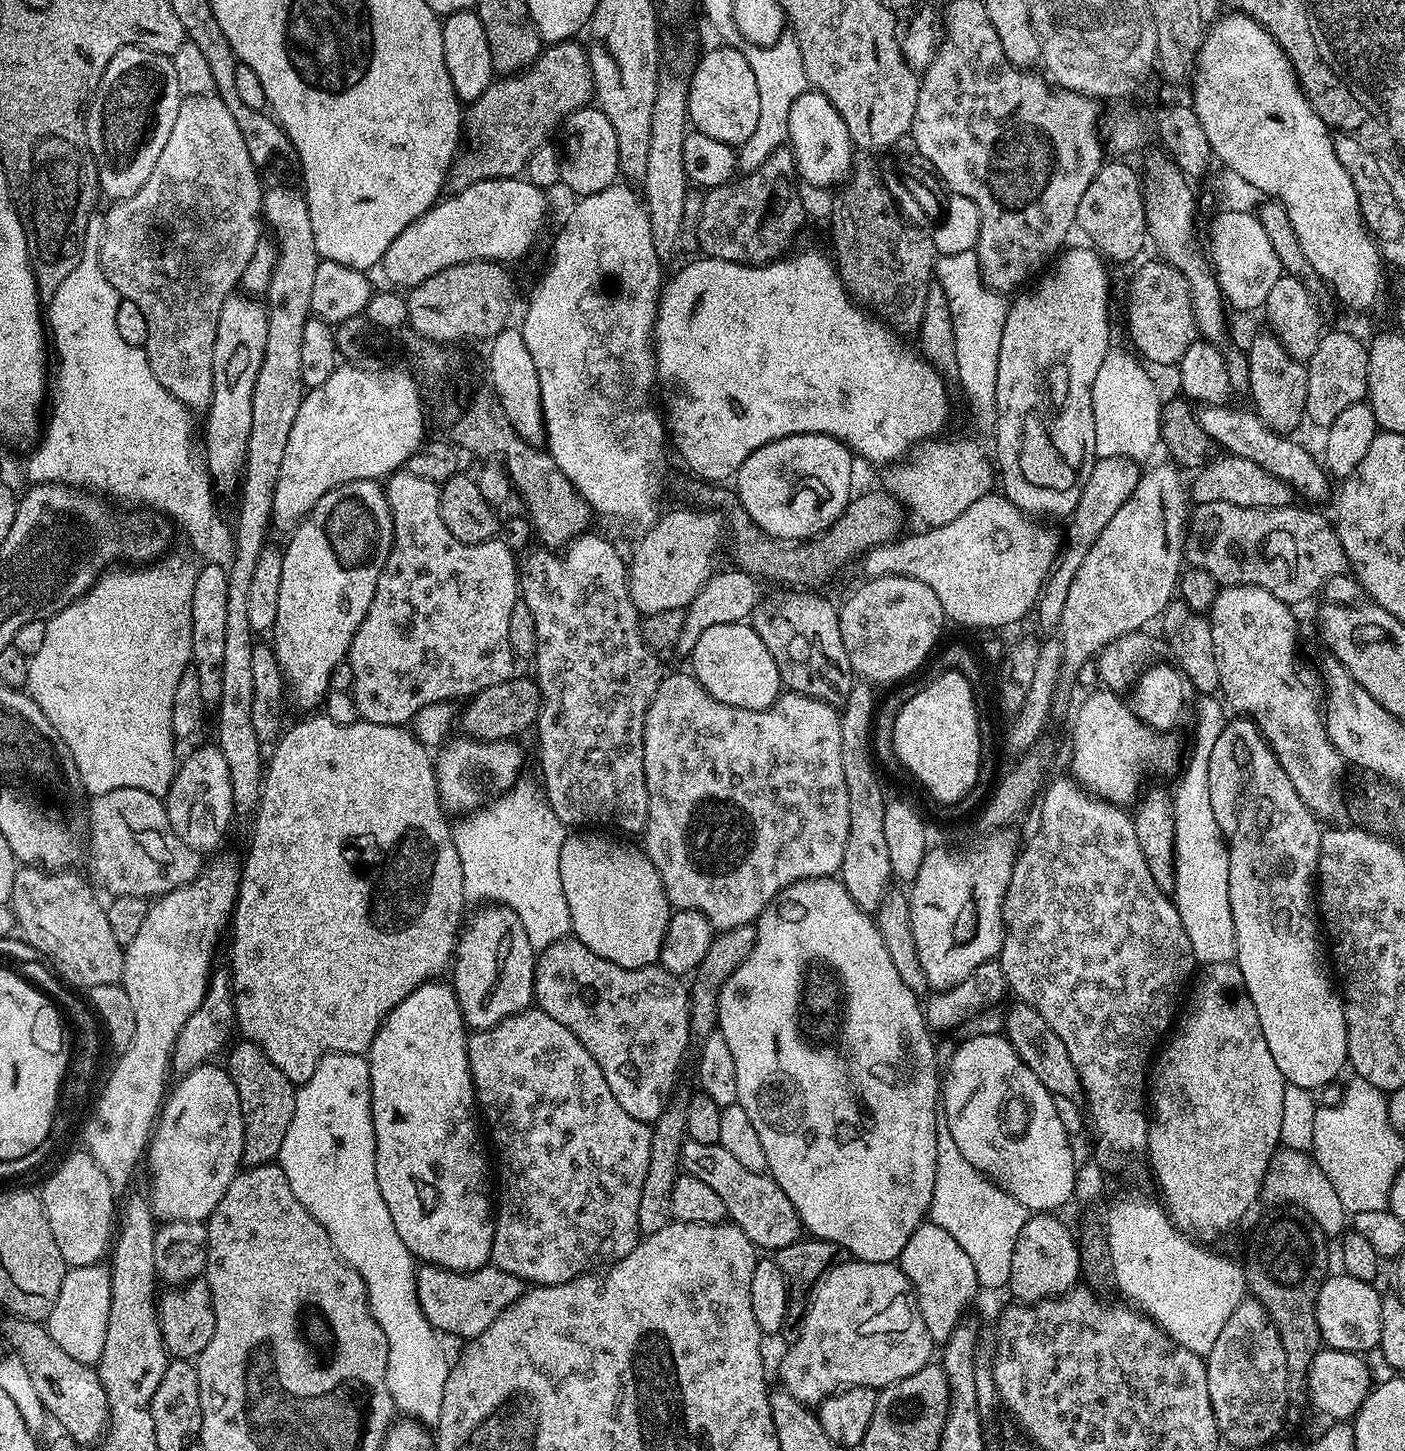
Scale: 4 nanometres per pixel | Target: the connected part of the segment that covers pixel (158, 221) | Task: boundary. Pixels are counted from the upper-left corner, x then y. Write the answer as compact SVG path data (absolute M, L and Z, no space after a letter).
M215 94L203 96L184 96L178 106L178 118L174 122L174 130L170 130L170 138L166 141L158 162L154 162L154 170L150 170L150 178L130 198L117 200L111 205L108 213L103 213L104 240L100 244L100 265L114 290L121 300L134 302L146 314L148 327L148 343L146 351L150 370L174 398L178 398L190 410L207 409L212 402L212 359L214 358L214 338L218 330L218 318L224 301L237 291L242 274L254 255L254 246L262 239L262 187L258 177L258 169L250 158L250 150L246 150L246 138L242 138L242 130L238 130L238 122L234 122L234 114L226 110L226 102L222 102Z

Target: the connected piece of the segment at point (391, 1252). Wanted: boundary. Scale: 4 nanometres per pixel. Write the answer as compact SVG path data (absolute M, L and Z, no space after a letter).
M329 1052L318 1062L314 1074L304 1084L299 1085L296 1093L296 1105L294 1106L294 1118L290 1118L290 1126L286 1130L286 1138L282 1138L282 1150L278 1157L281 1170L286 1174L286 1182L290 1182L290 1190L294 1190L294 1198L306 1206L310 1215L326 1230L334 1250L340 1255L340 1259L347 1262L354 1271L362 1278L366 1286L368 1295L368 1309L382 1328L382 1334L386 1336L386 1386L390 1386L390 1398L396 1403L397 1409L405 1417L411 1418L417 1424L425 1426L435 1426L438 1418L442 1414L442 1390L446 1390L446 1378L450 1367L450 1356L444 1353L444 1348L440 1345L441 1337L435 1328L430 1326L430 1322L422 1314L422 1308L418 1302L416 1293L416 1269L417 1261L410 1250L406 1250L406 1242L398 1238L398 1230L394 1230L394 1218L390 1218L390 1210L386 1210L386 1202L382 1198L382 1190L378 1190L378 1174L376 1173L376 1139L374 1138L374 1122L372 1121L372 1087L370 1086L370 1066L367 1055L358 1052Z

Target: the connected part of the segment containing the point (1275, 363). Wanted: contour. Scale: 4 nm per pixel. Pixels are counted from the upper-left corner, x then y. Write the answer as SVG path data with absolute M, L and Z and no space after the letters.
M1263 330L1246 347L1248 358L1247 391L1252 394L1251 407L1267 428L1281 434L1292 434L1306 420L1307 367L1285 350L1271 330Z

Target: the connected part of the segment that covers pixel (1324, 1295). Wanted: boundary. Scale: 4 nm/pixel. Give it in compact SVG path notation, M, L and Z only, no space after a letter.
M1347 1274L1329 1275L1318 1290L1316 1317L1321 1341L1327 1347L1343 1352L1359 1352L1379 1349L1382 1334L1382 1292L1375 1283L1359 1280Z

